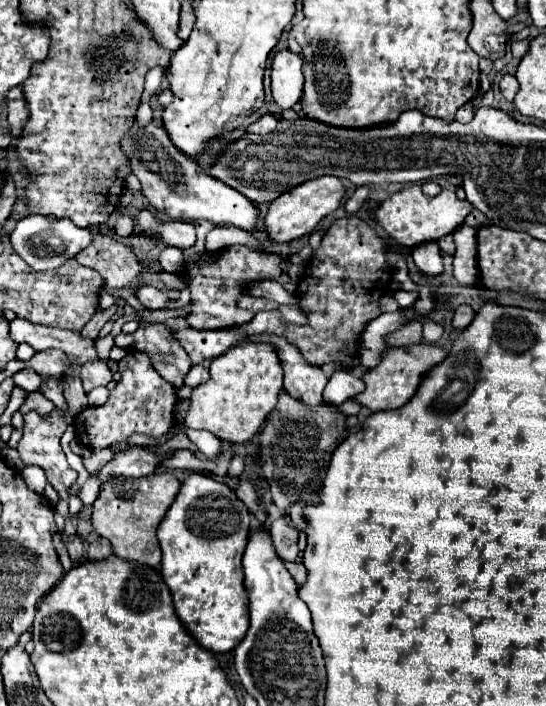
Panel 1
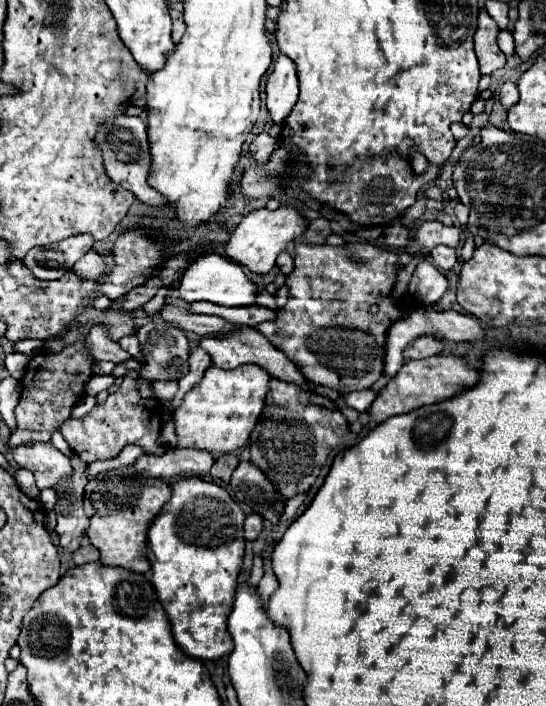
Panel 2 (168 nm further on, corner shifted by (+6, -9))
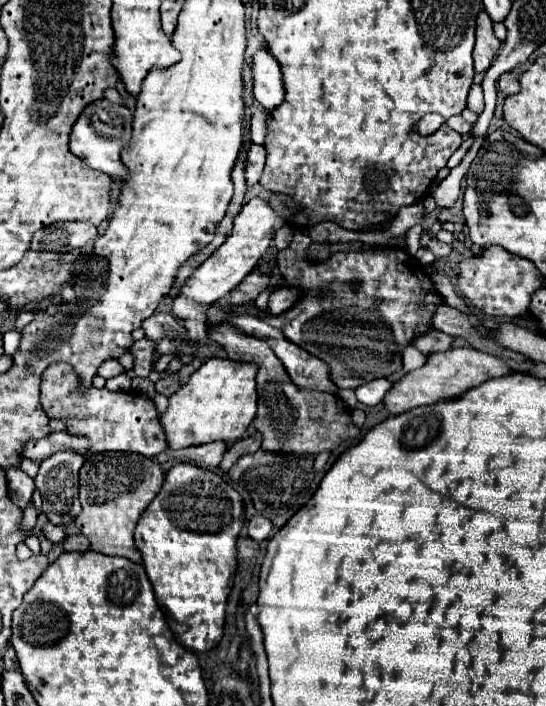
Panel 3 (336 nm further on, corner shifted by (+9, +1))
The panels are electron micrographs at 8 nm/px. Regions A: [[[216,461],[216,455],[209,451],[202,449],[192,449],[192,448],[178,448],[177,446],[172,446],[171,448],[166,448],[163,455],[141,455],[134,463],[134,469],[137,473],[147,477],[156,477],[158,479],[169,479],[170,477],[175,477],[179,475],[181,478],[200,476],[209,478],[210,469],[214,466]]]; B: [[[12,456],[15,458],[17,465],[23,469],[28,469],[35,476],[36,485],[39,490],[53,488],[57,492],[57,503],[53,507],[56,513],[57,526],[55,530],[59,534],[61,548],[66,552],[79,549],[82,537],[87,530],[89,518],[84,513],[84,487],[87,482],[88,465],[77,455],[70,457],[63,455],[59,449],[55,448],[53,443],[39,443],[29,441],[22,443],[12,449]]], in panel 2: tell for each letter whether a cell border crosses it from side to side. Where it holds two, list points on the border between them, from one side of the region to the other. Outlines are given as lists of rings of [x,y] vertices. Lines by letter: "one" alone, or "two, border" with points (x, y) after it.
A: one
B: two, border (70, 457), (71, 473), (66, 478), (58, 479), (52, 487)

